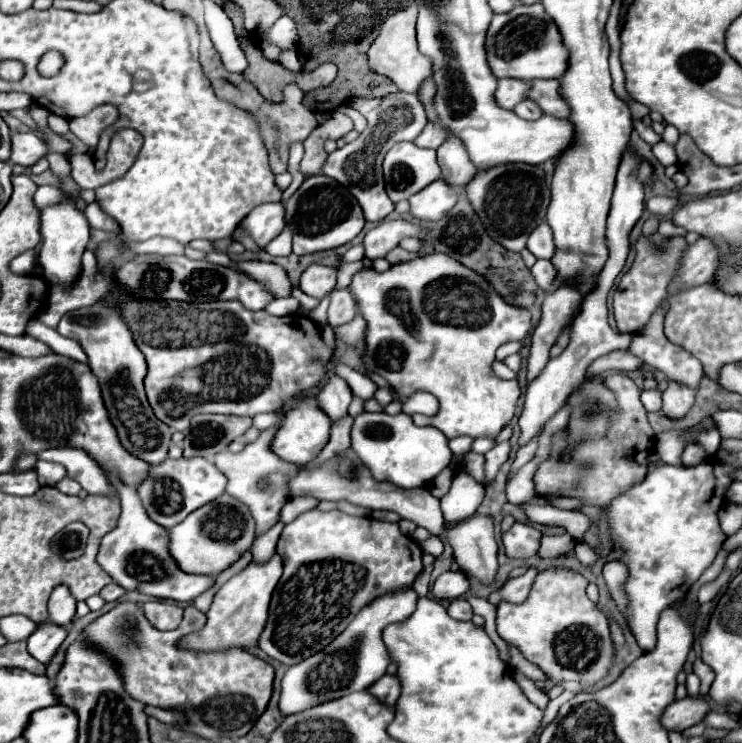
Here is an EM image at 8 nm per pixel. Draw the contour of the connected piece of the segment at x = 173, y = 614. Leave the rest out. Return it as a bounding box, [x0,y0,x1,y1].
[144,602,182,630]

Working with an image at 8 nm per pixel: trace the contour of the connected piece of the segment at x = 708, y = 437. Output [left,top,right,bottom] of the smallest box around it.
[696,430,722,454]

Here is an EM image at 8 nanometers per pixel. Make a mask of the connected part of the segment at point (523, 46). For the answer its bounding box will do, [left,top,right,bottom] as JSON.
[486,4,570,80]

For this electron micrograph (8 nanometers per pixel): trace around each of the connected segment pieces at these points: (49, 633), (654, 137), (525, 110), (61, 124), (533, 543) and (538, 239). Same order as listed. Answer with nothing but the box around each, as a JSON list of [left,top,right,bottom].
[[28,620,68,664],[634,120,660,144],[514,100,542,120],[48,114,68,136],[504,522,542,558],[528,222,554,258]]

